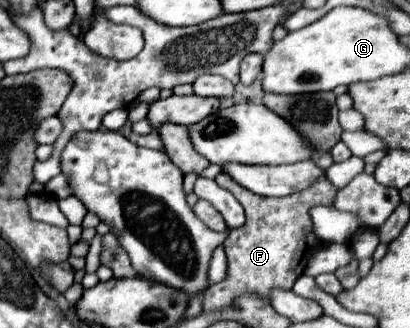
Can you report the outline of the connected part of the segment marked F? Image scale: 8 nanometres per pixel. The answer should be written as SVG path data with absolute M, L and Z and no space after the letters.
M219 172L215 182L225 186L235 194L247 214L247 222L241 228L231 230L229 238L225 240L225 254L227 254L227 276L219 284L211 284L205 290L203 310L221 310L227 306L237 294L255 292L255 294L269 294L273 286L291 290L293 282L303 274L309 258L321 248L321 240L313 232L313 222L309 218L309 208L313 206L331 206L335 200L337 190L327 178L319 178L309 190L299 194L289 194L283 198L265 198L257 196L251 190L245 190L237 184L229 174Z

